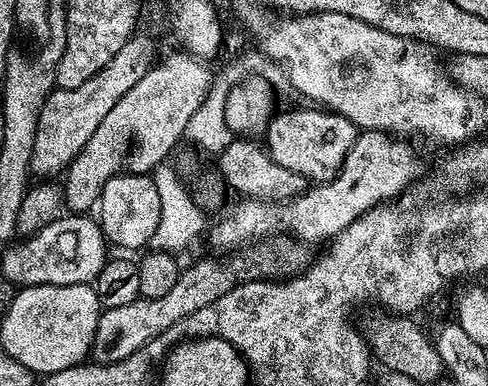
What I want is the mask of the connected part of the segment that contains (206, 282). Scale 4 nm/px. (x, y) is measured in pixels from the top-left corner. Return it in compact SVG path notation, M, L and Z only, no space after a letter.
M207 258L204 262L195 262L191 267L184 269L179 275L173 289L165 292L165 296L157 298L139 297L133 304L125 304L122 308L103 310L97 320L97 332L93 336L90 357L96 363L120 362L129 356L140 353L154 338L163 333L174 331L175 325L186 314L197 312L197 308L205 308L213 300L217 300L221 291L228 285L227 270L218 266L213 259Z

